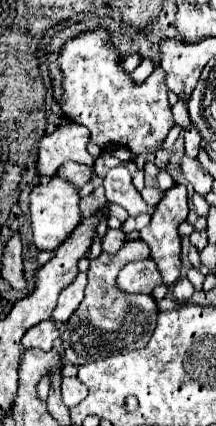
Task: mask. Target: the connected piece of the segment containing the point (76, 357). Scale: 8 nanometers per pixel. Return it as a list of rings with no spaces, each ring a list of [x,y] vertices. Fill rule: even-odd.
[[[138,239],[138,241],[126,241],[116,255],[108,255],[102,251],[96,261],[90,261],[86,297],[62,331],[62,349],[66,363],[78,367],[82,363],[102,361],[112,355],[146,347],[156,327],[156,315],[158,315],[156,301],[150,295],[132,295],[132,299],[128,299],[128,295],[120,295],[120,291],[116,291],[118,271],[126,263],[140,261],[146,257],[150,257],[148,245],[142,239]]]

